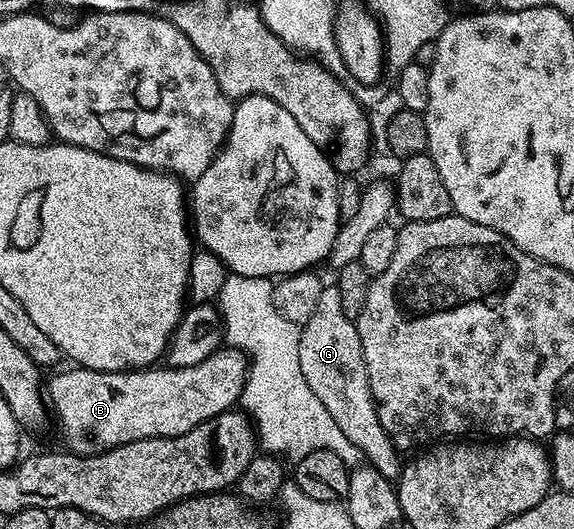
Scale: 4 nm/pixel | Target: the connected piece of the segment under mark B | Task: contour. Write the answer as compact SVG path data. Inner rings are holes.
M230 346L220 348L197 366L184 368L152 366L126 372L98 372L92 368L71 366L68 367L68 372L63 372L52 380L50 377L46 381L45 396L49 401L54 423L55 420L59 423L59 432L67 443L64 445L78 455L95 456L99 452L108 452L122 444L145 438L180 436L201 426L201 422L234 409L240 403L248 367L247 357Z

